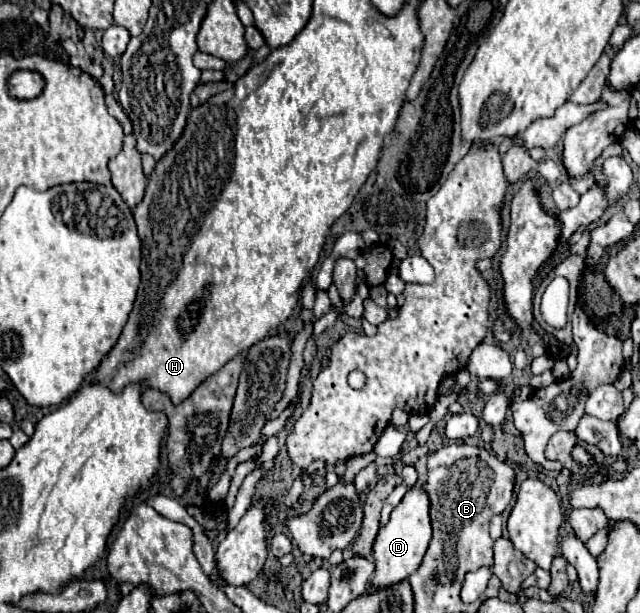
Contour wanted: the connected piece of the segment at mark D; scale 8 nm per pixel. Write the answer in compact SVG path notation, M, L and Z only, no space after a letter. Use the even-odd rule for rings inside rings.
M417 481L413 487L407 489L401 503L391 511L391 519L385 527L381 527L375 545L373 545L373 559L375 559L375 577L371 581L371 589L379 589L385 585L395 585L397 581L407 579L413 575L427 551L431 541L431 519L429 519L429 495L425 491L425 483Z

